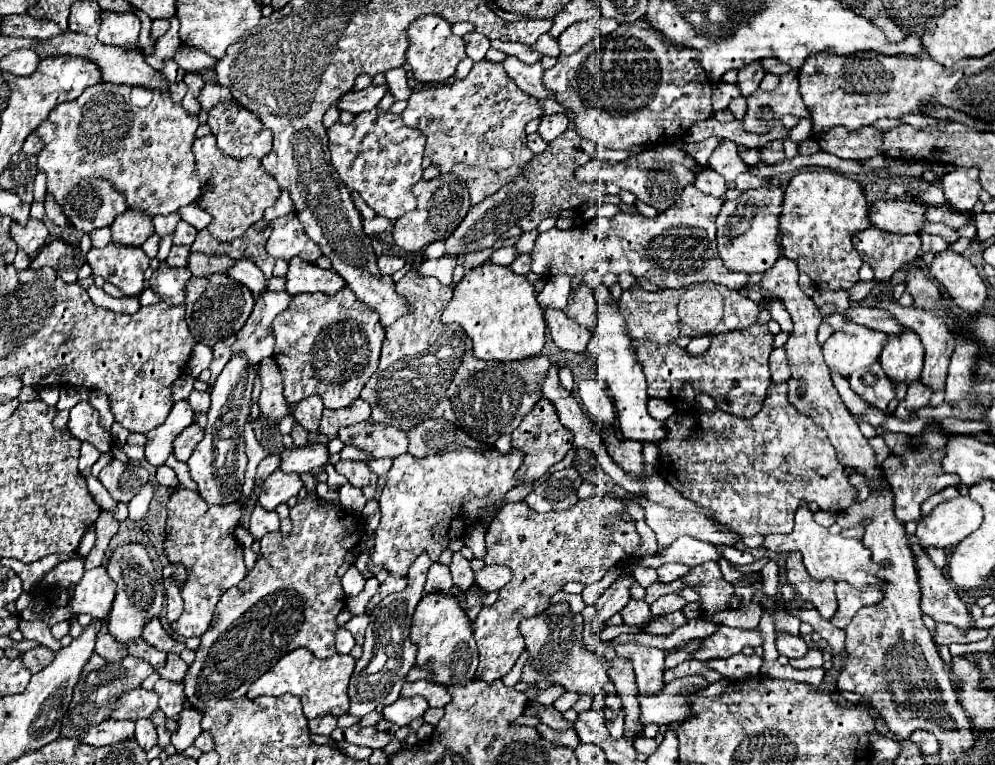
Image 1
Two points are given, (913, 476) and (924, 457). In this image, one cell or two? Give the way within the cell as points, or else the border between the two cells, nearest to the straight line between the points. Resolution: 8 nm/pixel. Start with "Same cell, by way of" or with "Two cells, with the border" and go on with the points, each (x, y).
Same cell, by way of (921, 471)

